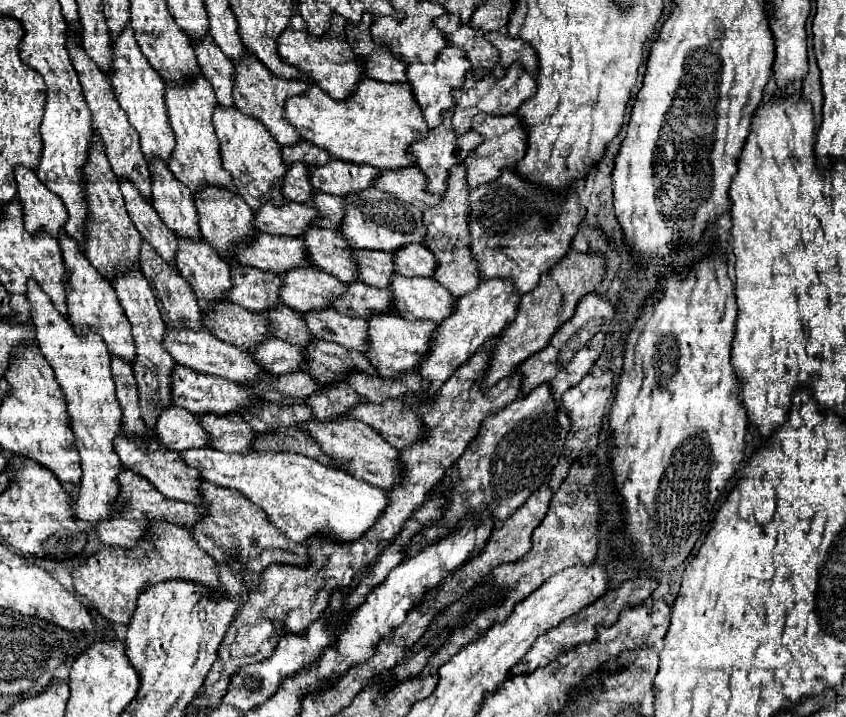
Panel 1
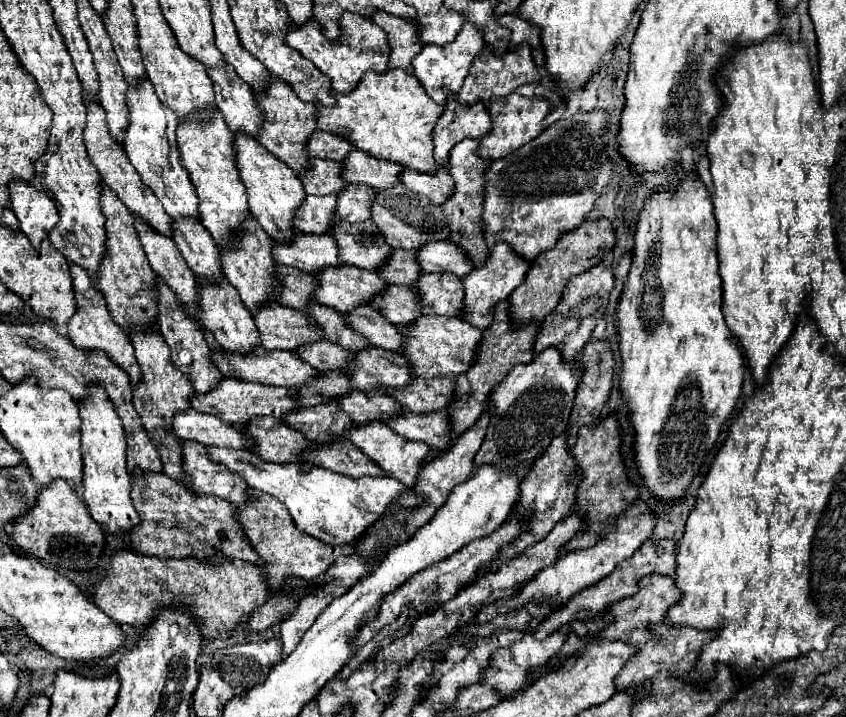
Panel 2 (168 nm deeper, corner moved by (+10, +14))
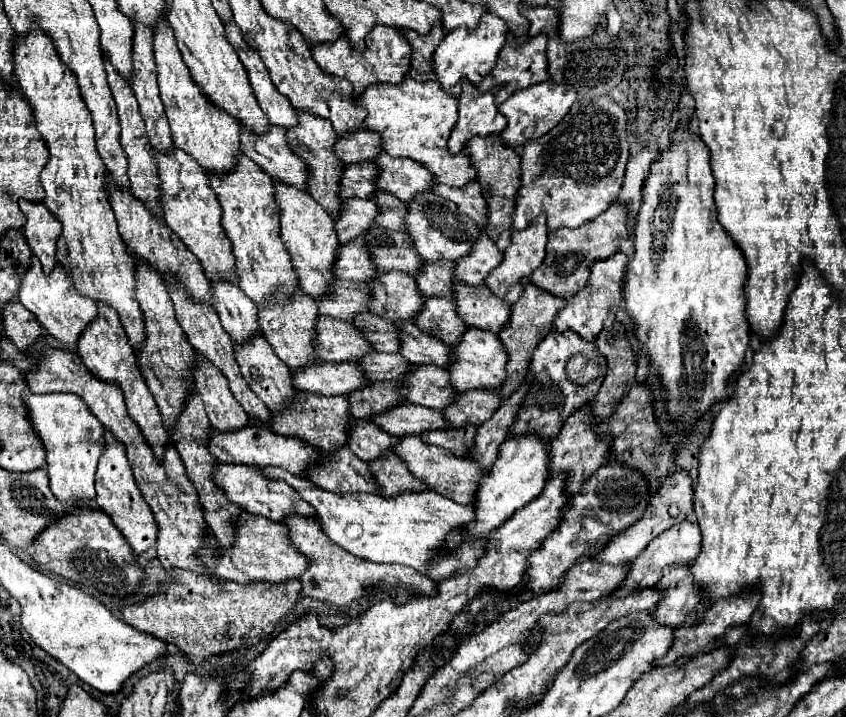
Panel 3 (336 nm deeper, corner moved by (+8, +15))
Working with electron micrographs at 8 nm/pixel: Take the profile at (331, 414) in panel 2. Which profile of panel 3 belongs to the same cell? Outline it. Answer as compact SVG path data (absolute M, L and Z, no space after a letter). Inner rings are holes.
M354 419L350 423L350 439L348 447L362 461L376 461L384 453L388 453L396 445L398 437L382 431L368 419Z

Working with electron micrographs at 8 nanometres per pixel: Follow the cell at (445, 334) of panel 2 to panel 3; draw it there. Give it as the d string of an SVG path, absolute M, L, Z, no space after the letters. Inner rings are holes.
M468 329L462 335L462 341L454 347L456 361L448 367L452 375L452 385L456 391L470 391L470 389L498 389L506 381L506 349L502 349L502 341L492 331L482 329Z

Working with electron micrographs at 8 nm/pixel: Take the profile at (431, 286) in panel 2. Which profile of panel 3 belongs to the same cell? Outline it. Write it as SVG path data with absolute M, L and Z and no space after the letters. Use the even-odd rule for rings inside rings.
M458 281L454 285L454 295L458 313L470 327L498 333L502 331L502 325L510 321L510 305L494 297L484 287L472 287L468 283Z

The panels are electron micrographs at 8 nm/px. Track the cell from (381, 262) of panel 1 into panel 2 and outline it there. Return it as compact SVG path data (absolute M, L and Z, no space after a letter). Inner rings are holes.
M392 250L384 260L384 266L376 270L376 274L384 278L384 282L396 286L412 286L420 272L422 270L416 264L416 256L412 250Z

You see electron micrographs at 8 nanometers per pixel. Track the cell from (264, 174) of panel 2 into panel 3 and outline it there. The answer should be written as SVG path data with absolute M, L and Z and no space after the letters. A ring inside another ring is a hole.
M274 181L274 187L276 187L276 203L280 207L280 223L282 223L280 235L292 255L294 269L300 277L304 293L318 301L328 293L328 287L336 281L332 267L334 267L334 261L338 259L340 241L338 241L338 235L334 233L334 221L322 209L322 205L318 205L310 197L310 193L288 187L280 181Z

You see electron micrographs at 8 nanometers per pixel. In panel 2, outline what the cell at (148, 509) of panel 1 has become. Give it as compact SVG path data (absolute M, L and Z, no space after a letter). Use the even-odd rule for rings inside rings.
M160 472L160 474L136 474L136 478L132 478L132 494L130 496L132 496L134 508L140 516L140 524L132 526L126 532L126 538L130 540L132 550L136 550L140 554L148 554L148 556L158 556L158 558L184 558L184 556L212 558L214 550L220 550L220 552L224 552L224 556L230 556L230 558L240 558L240 560L252 562L252 564L258 562L252 546L248 544L238 522L234 520L234 510L236 510L234 504L230 504L218 496L196 494L196 492L188 490L186 486L168 478L164 472Z

